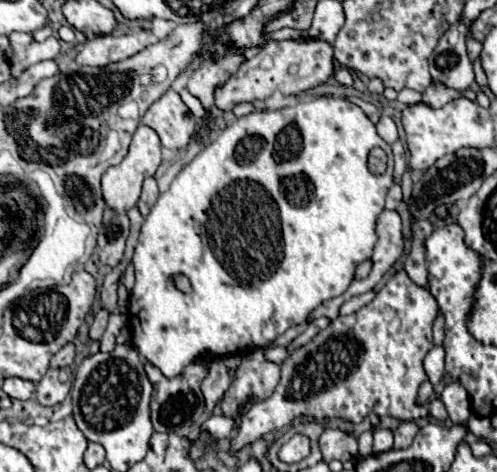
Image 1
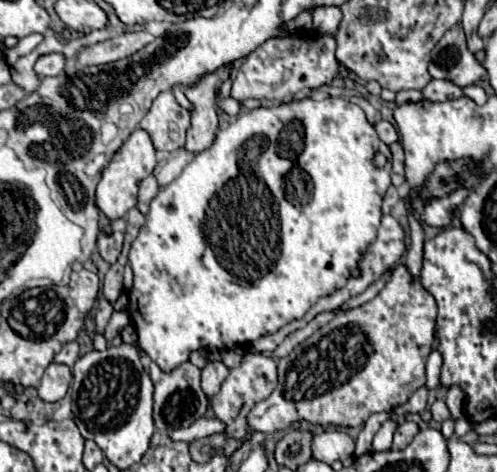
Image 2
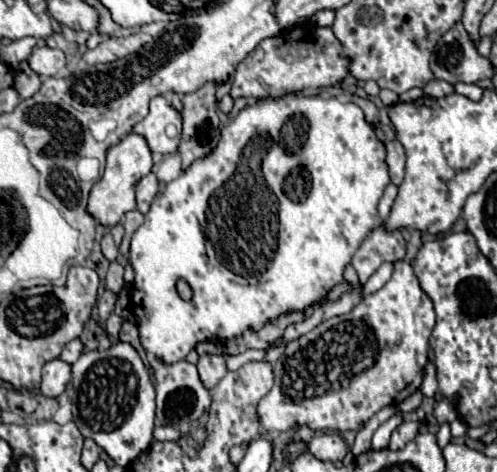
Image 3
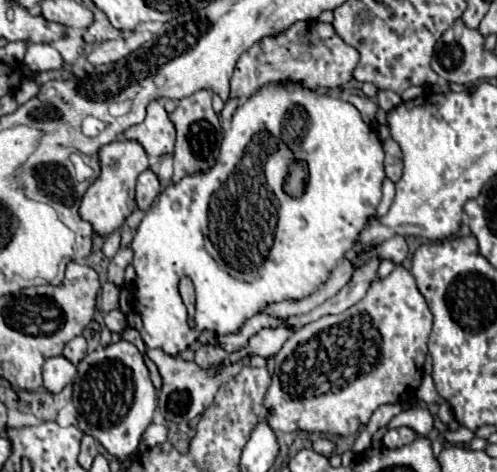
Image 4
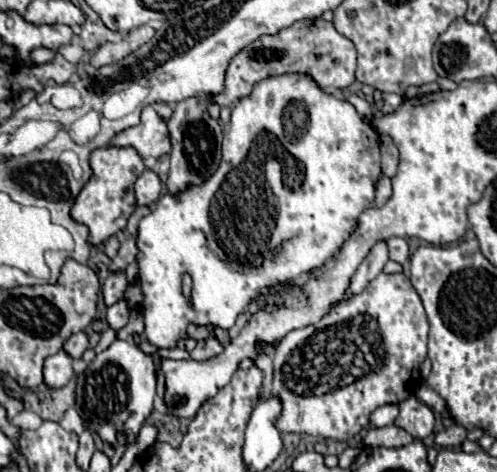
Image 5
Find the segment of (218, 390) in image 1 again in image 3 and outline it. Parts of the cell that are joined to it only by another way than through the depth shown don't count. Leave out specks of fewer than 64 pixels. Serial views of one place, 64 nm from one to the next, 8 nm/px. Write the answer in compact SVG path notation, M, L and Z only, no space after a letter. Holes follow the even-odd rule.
M208 354L200 356L200 360L198 360L198 372L200 372L202 384L208 390L214 388L220 382L220 378L224 378L226 372L228 372L226 370L226 356L208 356Z

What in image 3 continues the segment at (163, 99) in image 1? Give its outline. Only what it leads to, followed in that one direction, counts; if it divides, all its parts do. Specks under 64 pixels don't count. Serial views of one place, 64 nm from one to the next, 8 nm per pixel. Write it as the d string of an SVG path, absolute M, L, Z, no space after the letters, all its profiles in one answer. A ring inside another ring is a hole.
M156 96L150 102L150 114L134 126L142 134L154 154L176 152L182 138L182 114L164 98Z

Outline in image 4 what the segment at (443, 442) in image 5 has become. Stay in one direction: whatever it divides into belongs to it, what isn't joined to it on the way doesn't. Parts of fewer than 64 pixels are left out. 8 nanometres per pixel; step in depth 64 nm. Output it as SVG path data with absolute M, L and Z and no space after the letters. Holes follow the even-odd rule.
M460 426L460 430L456 430L456 432L452 432L452 430L446 432L446 442L450 442L450 444L464 444L464 442L470 442L474 436L476 434L472 430Z

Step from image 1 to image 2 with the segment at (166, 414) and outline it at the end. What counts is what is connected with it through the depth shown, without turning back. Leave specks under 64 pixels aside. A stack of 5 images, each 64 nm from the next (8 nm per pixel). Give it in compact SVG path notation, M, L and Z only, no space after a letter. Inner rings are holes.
M150 362L150 378L154 382L154 424L158 430L170 432L182 426L190 426L194 420L206 414L208 398L200 388L200 368L192 362L182 364L170 374L164 374L158 364Z

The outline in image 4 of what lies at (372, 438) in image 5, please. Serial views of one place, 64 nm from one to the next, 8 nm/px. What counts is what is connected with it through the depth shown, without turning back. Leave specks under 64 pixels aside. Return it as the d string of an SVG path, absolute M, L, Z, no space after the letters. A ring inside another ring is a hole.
M402 426L402 428L396 428L396 430L388 430L386 436L384 436L384 446L386 448L400 448L400 446L406 446L410 444L412 440L416 438L416 432Z

